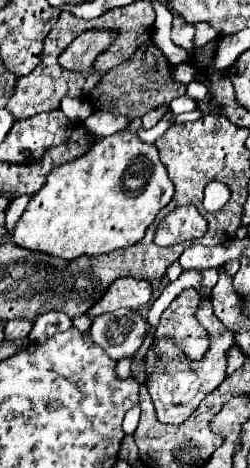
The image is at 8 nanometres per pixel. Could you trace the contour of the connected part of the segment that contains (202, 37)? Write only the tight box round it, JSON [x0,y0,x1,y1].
[194,23,218,47]

